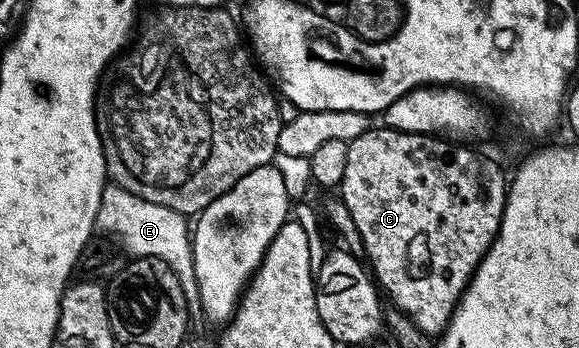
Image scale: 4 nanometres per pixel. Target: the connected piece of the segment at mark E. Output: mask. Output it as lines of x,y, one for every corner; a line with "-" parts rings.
109,183
102,191
101,205
98,207
95,218
95,228
98,232
105,231
117,235
132,258
153,256
165,261
181,281
188,320
193,323
204,320
200,291
197,289
196,273
193,269
191,227
186,216
169,209
168,206
145,201
144,198
129,193
124,187

